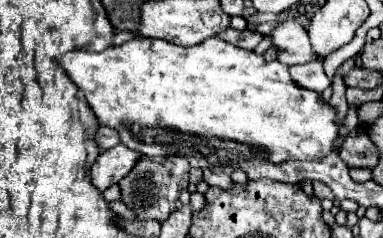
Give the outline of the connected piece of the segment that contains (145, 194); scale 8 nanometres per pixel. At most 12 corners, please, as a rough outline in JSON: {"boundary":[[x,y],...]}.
{"boundary":[[140,156],[118,182],[136,220],[164,222],[188,186],[184,156]]}

